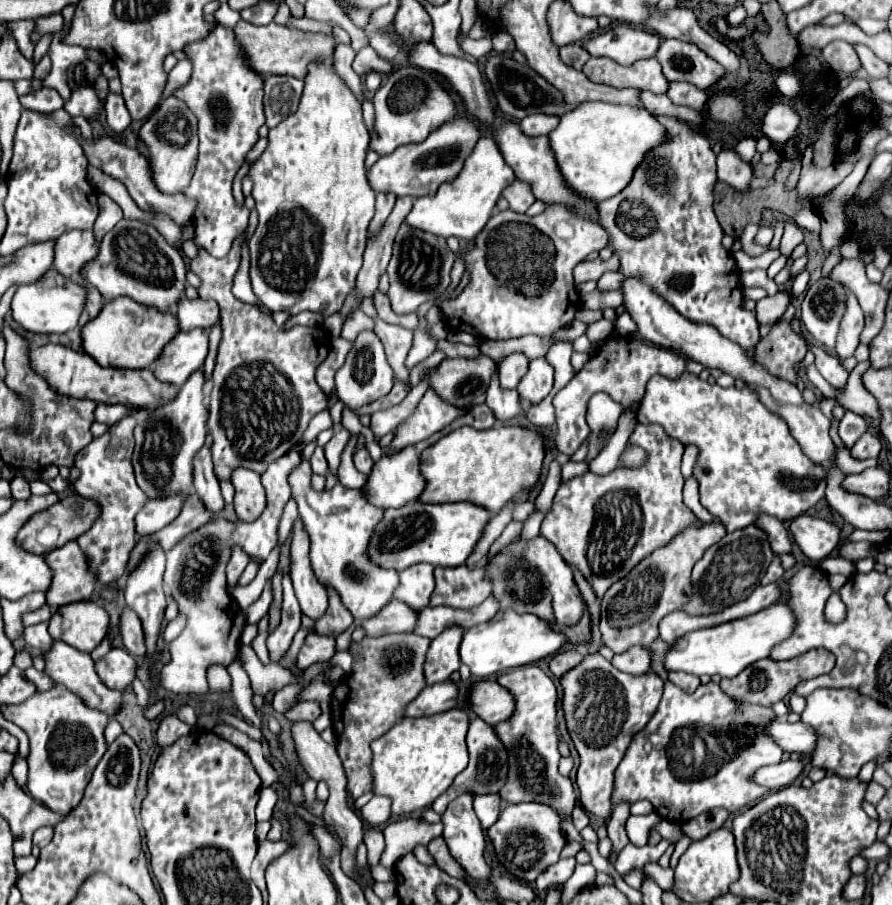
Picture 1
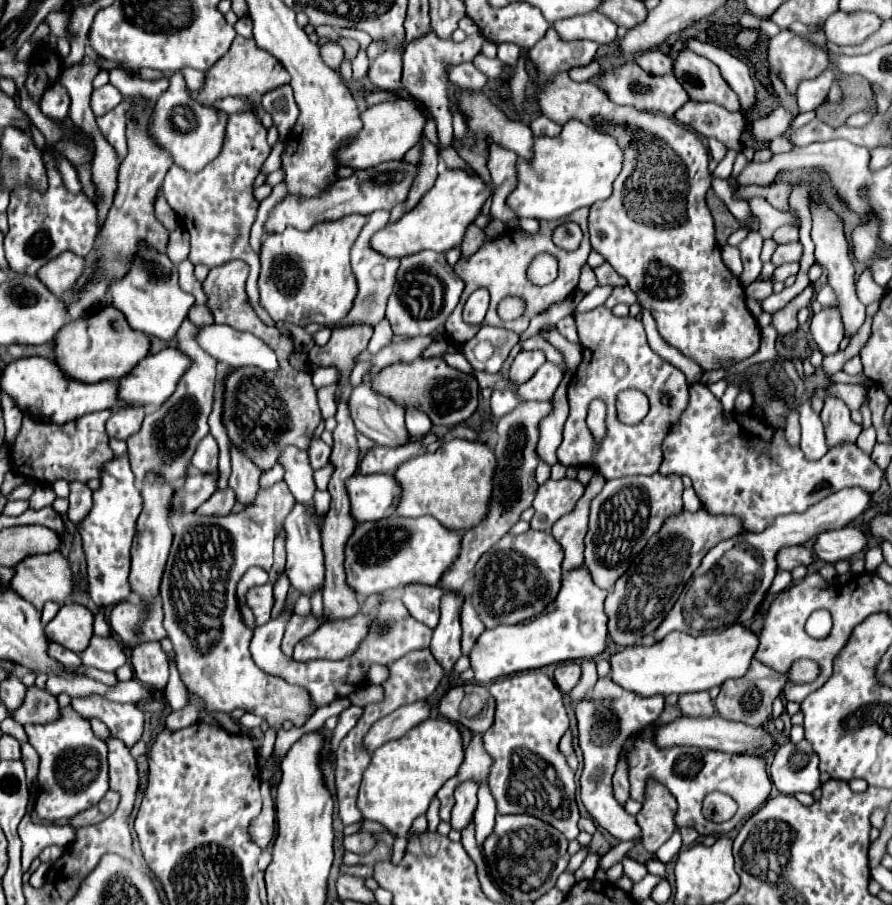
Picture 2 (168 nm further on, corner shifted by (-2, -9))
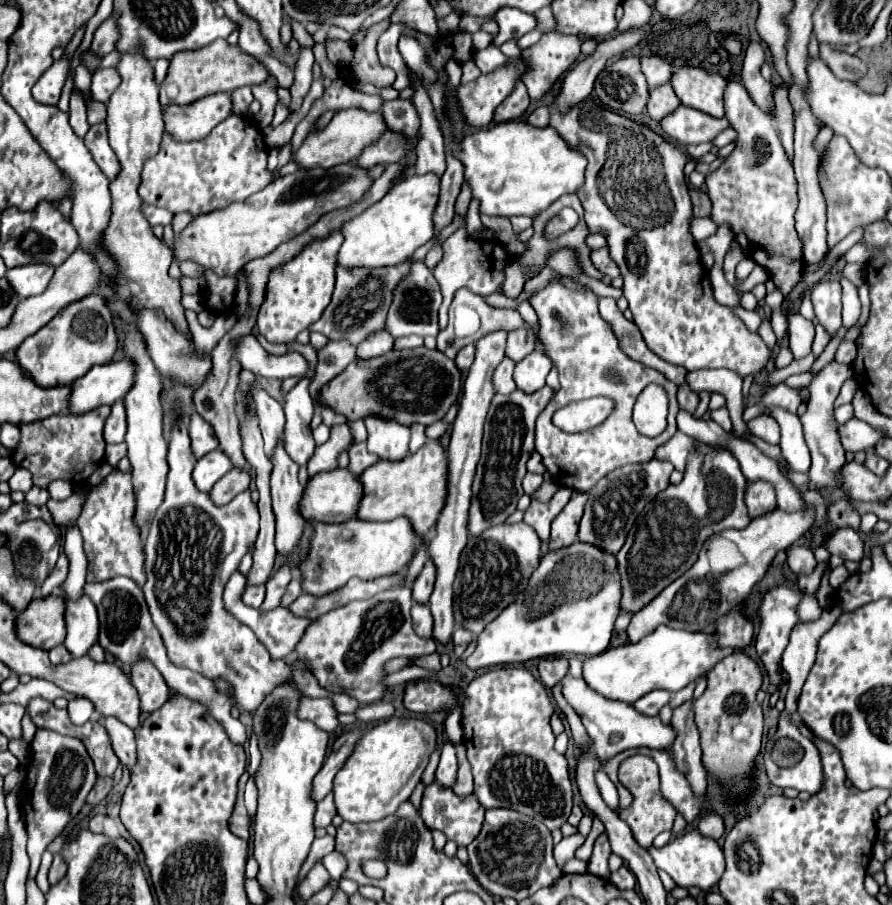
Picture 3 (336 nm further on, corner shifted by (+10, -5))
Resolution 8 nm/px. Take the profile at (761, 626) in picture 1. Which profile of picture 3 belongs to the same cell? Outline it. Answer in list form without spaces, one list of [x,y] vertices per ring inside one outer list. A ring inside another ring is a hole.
[[[660,625],[654,633],[640,639],[638,643],[608,647],[596,657],[586,657],[584,681],[600,695],[632,705],[636,699],[656,689],[670,693],[684,689],[686,685],[702,679],[718,661],[722,661],[732,651],[732,647],[720,647],[712,633],[688,633]]]

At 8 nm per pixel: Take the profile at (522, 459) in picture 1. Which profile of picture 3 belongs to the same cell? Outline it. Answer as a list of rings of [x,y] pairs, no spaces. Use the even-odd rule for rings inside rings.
[[[428,441],[416,453],[400,461],[378,461],[358,477],[364,485],[364,499],[358,517],[366,521],[392,521],[400,515],[410,517],[420,535],[430,533],[446,505],[448,497],[448,453],[438,441]]]

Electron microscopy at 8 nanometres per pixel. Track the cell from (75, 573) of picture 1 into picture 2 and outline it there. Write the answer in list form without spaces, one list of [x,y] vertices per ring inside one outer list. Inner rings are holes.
[[[60,551],[32,555],[14,567],[10,585],[18,595],[42,611],[46,601],[68,603],[74,589],[74,575]]]

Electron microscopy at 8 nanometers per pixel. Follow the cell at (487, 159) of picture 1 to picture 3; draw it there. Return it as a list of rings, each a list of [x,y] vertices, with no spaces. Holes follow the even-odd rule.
[[[436,173],[408,175],[396,183],[386,197],[368,207],[362,215],[342,225],[344,243],[338,253],[338,263],[344,267],[386,267],[408,259],[418,247],[434,237],[434,211],[440,195],[440,177]]]

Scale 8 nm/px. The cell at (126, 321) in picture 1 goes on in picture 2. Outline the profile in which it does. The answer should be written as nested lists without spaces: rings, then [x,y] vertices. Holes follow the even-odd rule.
[[[104,305],[78,321],[68,321],[68,325],[54,337],[54,361],[68,379],[82,383],[116,381],[118,377],[128,375],[134,365],[148,355],[148,349],[148,337],[132,329],[124,313],[112,305]]]

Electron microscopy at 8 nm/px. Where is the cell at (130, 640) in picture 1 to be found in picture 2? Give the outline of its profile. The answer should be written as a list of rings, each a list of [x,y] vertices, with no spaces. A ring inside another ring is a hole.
[[[142,643],[132,649],[132,667],[136,679],[154,689],[164,691],[168,683],[168,657],[160,649],[160,643]]]

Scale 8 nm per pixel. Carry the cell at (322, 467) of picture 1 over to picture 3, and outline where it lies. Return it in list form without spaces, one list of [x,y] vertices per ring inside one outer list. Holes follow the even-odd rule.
[[[304,377],[288,395],[284,403],[286,429],[284,429],[284,447],[288,455],[298,463],[306,465],[316,449],[312,439],[310,421],[314,415],[314,401],[308,391],[310,381]]]

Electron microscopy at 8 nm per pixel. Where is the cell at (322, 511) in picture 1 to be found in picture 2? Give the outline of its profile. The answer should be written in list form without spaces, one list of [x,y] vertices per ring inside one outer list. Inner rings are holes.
[[[288,445],[284,453],[280,453],[280,461],[284,467],[284,481],[288,483],[294,499],[304,505],[312,505],[312,495],[316,490],[312,473],[314,469],[310,467],[308,453],[302,449],[296,449],[294,445]]]

